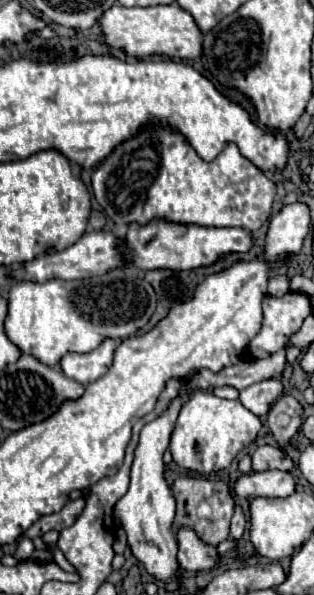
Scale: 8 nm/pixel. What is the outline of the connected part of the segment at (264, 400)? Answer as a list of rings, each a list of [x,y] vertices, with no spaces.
[[[263,380],[239,392],[239,402],[251,410],[255,416],[269,412],[269,406],[283,394],[283,384],[279,380]]]

